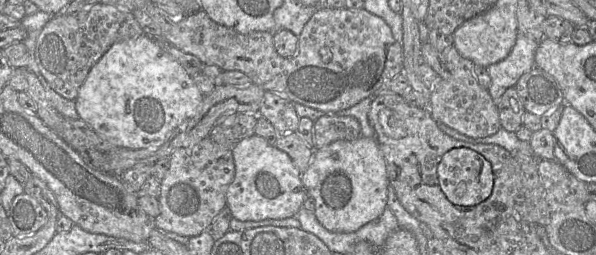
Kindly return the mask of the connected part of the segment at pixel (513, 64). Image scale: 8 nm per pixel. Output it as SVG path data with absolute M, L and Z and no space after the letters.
M518 32L516 42L509 55L487 67L491 79L488 92L497 107L504 92L510 87L515 87L523 74L536 67L535 52L538 44L539 42Z

